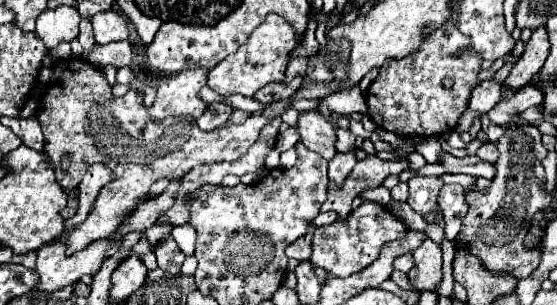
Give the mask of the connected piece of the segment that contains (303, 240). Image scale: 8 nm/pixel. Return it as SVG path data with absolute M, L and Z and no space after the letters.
M309 225L307 233L305 233L303 237L299 237L297 241L293 241L293 243L285 249L287 257L293 257L293 259L297 259L297 261L307 261L307 259L309 259L309 253L311 253L311 235L313 235L313 227Z

